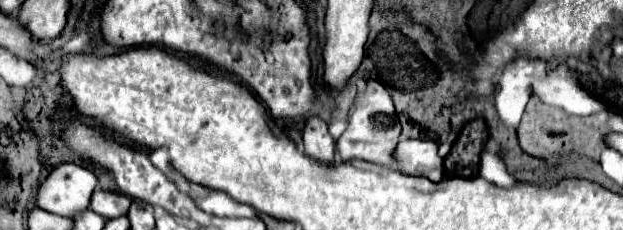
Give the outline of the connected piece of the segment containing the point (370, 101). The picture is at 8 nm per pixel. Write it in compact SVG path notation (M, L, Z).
M369 79L365 93L355 99L353 109L349 111L349 127L337 139L337 149L339 149L341 159L343 161L363 159L363 161L371 161L377 165L393 163L393 149L401 133L401 125L395 123L393 115L395 115L395 107L389 97L389 91L379 81Z

